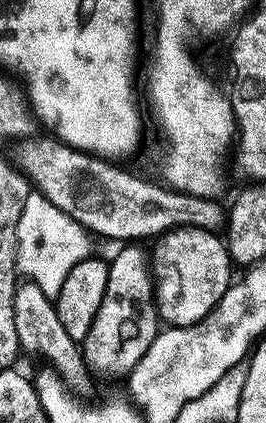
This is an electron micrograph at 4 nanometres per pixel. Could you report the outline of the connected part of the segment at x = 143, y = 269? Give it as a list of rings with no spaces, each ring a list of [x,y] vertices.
[[[126,243],[114,258],[109,258],[107,290],[103,302],[92,321],[91,330],[80,342],[82,356],[95,373],[107,373],[110,377],[128,375],[144,359],[144,351],[160,331],[156,278],[152,272],[152,257],[138,243]]]

